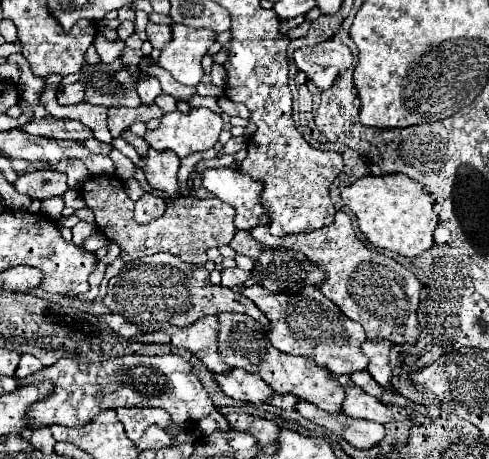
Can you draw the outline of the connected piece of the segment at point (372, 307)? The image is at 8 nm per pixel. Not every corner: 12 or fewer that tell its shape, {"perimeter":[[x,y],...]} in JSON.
{"perimeter":[[344,212],[316,232],[248,234],[302,252],[370,340],[414,344],[420,282]]}

